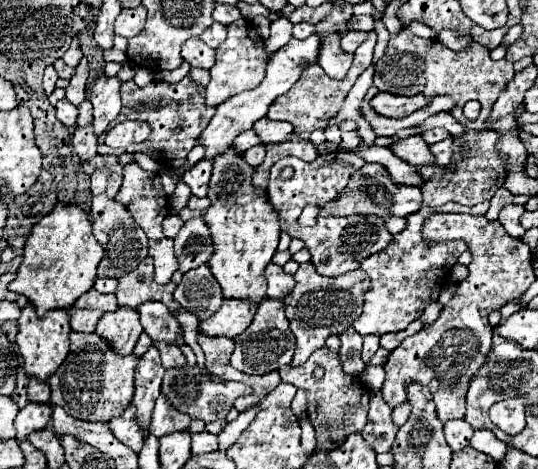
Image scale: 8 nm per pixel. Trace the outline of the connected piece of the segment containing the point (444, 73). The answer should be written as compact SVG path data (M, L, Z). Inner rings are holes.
M403 31L389 39L389 47L385 55L375 65L375 81L373 85L379 91L387 91L393 95L425 95L425 99L447 95L455 101L455 107L449 111L459 123L467 125L469 129L485 129L485 119L489 117L491 105L497 101L497 97L507 89L509 79L513 79L513 63L493 61L489 57L489 49L473 43L469 51L451 51L437 39L421 39L415 37L411 31ZM469 99L477 99L481 103L481 113L475 121L469 121L463 115L463 105Z

